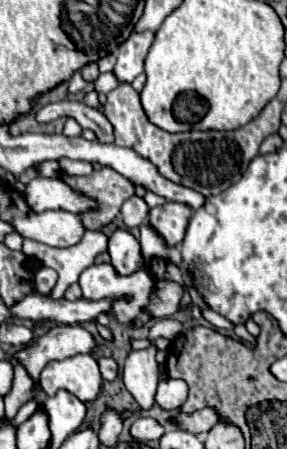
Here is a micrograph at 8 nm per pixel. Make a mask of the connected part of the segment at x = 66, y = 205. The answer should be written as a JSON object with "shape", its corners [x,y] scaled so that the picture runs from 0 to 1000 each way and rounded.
{"shape":[[[125,394],[91,412],[91,430],[98,430],[91,452],[125,474],[146,474],[167,465],[223,465],[272,479],[328,461],[321,443],[258,430],[216,399],[195,399],[195,394],[181,399]]]}

